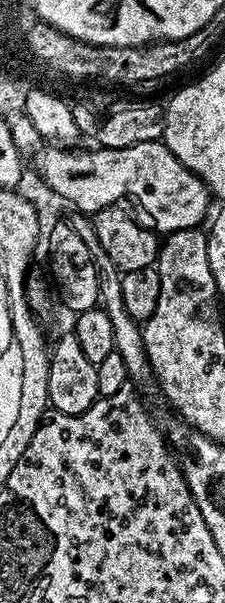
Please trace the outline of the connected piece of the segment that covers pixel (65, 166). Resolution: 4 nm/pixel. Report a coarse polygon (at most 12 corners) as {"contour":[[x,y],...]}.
{"contour":[[163,141],[48,146],[40,175],[95,213],[133,199],[160,233],[199,228],[208,186]]}

